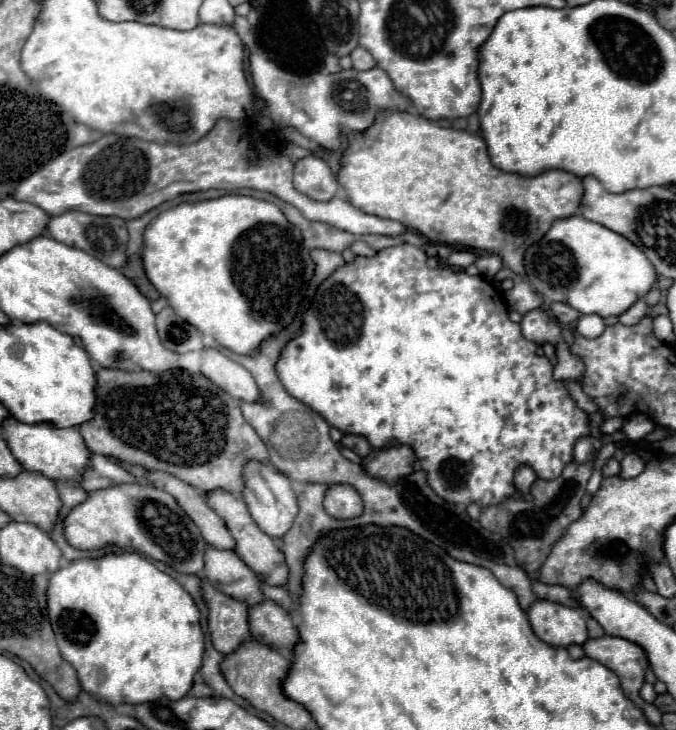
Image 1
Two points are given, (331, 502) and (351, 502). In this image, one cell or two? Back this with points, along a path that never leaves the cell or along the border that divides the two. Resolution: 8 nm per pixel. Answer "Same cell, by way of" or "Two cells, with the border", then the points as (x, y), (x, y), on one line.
Same cell, by way of (331, 495)

